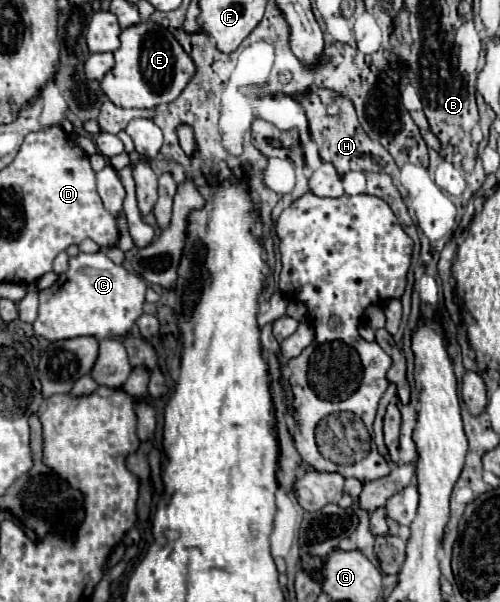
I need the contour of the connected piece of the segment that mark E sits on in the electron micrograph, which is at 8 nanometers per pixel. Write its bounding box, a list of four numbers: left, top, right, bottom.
[100,21,196,109]

